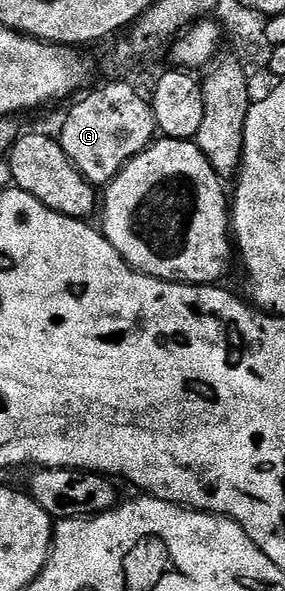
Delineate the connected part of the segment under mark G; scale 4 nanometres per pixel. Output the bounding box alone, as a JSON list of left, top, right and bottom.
[58,81,158,187]

